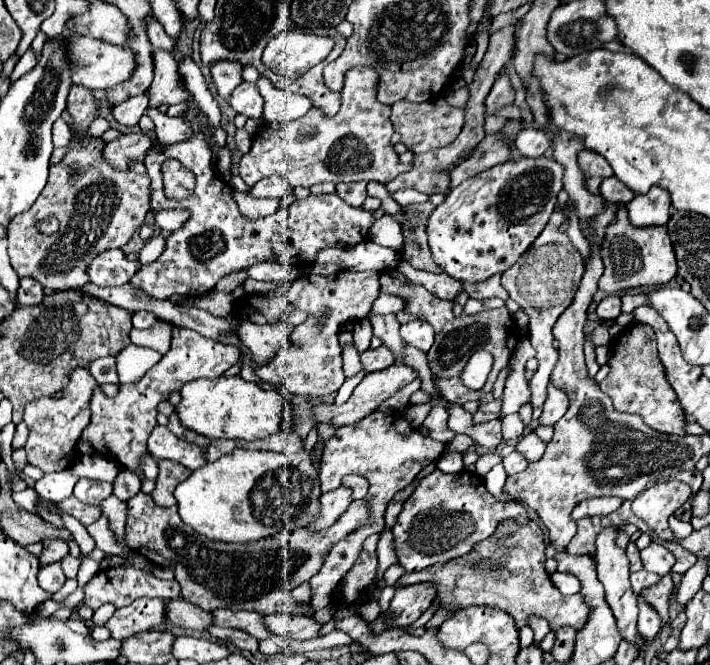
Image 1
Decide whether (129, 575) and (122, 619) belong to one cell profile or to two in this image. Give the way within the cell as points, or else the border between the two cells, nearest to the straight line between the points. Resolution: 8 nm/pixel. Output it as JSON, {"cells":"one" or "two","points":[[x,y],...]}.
{"cells":"two","points":[[117,608],[121,609],[122,607],[127,607],[136,599],[144,597],[160,598],[165,599],[166,601]]}

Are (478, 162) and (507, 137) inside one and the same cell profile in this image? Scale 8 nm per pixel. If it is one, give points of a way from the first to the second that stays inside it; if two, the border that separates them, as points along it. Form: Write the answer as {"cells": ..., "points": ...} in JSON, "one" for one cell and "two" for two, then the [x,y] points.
{"cells":"one","points":[[495,154]]}

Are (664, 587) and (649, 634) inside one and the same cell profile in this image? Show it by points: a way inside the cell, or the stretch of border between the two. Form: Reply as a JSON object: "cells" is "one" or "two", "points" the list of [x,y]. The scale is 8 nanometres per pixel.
{"cells":"two","points":[[639,596],[641,596],[641,598],[644,599],[644,601],[648,603],[648,605],[652,607],[652,609],[660,616],[661,626]]}

